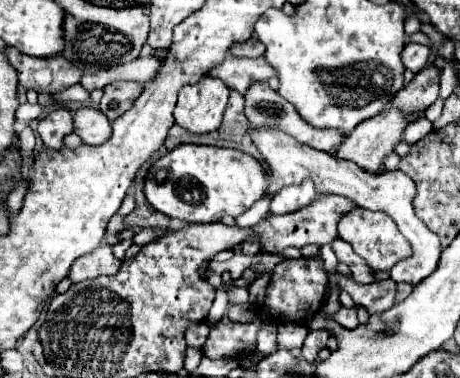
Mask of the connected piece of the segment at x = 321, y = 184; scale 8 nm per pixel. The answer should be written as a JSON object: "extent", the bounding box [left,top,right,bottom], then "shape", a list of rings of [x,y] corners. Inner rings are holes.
{"extent":[236,128,440,284],"shape":[[[258,128],[258,130],[250,130],[250,136],[254,140],[254,144],[258,146],[258,150],[262,152],[262,156],[266,158],[266,164],[272,168],[272,178],[270,178],[270,190],[268,190],[268,198],[262,198],[260,202],[256,202],[250,210],[246,210],[246,214],[236,218],[236,224],[240,228],[248,228],[248,226],[256,226],[260,220],[266,218],[268,214],[268,204],[272,200],[272,196],[284,188],[284,186],[294,186],[294,184],[302,184],[306,178],[314,182],[314,188],[318,194],[338,194],[338,196],[346,196],[350,198],[356,206],[360,208],[368,208],[368,210],[380,210],[384,214],[388,214],[390,218],[394,218],[398,230],[404,234],[404,238],[412,244],[412,256],[398,262],[389,271],[390,278],[394,282],[408,282],[408,284],[418,284],[420,280],[424,280],[426,276],[430,276],[438,264],[440,258],[440,240],[434,232],[430,232],[414,214],[414,180],[410,176],[406,176],[400,170],[394,172],[384,172],[384,174],[370,174],[366,170],[358,170],[358,166],[354,166],[354,162],[338,162],[338,158],[334,158],[334,154],[326,154],[322,150],[314,150],[306,144],[300,144],[298,140],[294,140],[292,136],[278,132],[278,130],[266,130],[266,128]]]}

